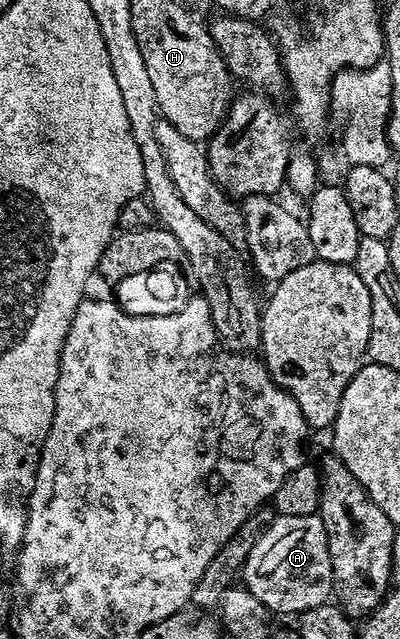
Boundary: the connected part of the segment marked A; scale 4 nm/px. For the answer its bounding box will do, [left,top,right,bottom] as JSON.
[241,513,332,615]

